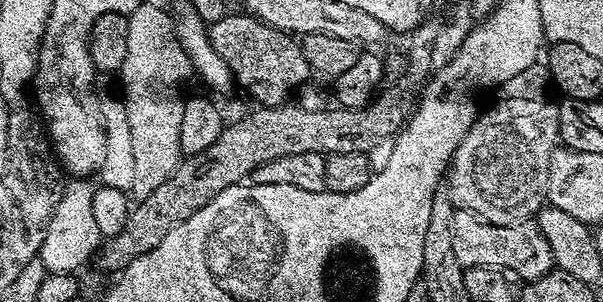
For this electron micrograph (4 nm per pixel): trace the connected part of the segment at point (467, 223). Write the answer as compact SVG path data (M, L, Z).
M463 210L453 211L450 223L454 238L454 258L458 258L458 262L464 268L486 266L507 270L509 273L517 272L524 282L537 280L553 271L554 263L550 248L535 223L498 226L483 220L478 214Z

